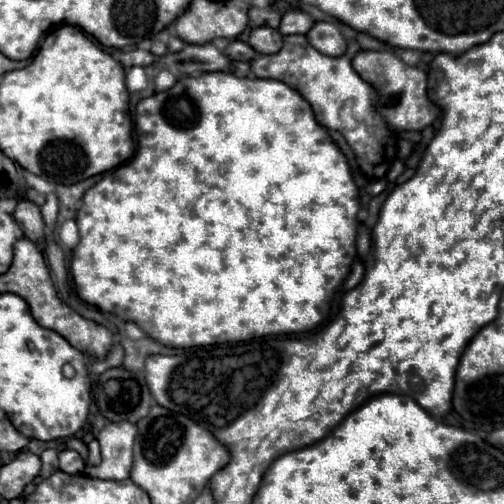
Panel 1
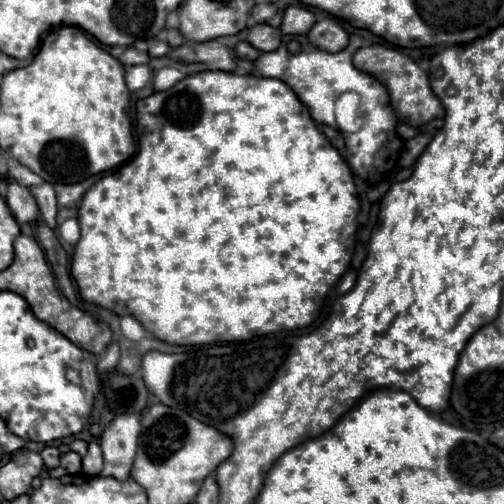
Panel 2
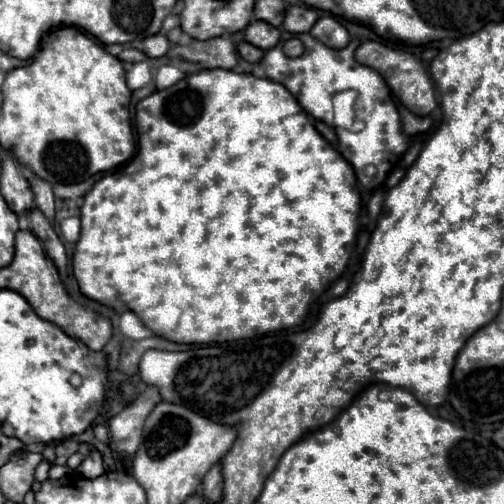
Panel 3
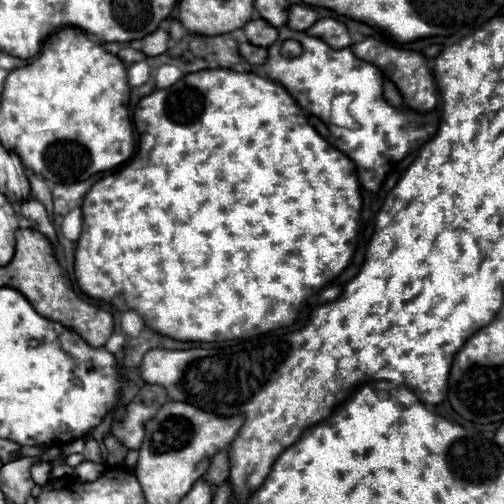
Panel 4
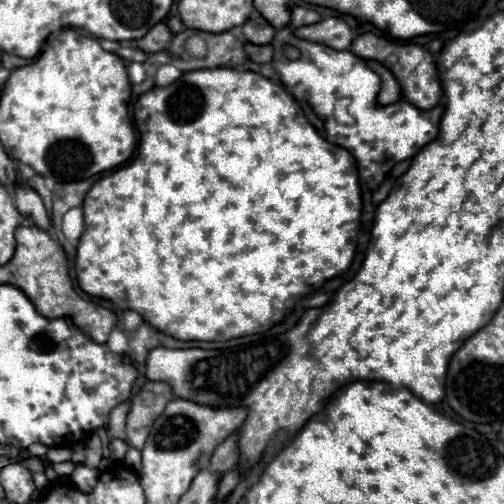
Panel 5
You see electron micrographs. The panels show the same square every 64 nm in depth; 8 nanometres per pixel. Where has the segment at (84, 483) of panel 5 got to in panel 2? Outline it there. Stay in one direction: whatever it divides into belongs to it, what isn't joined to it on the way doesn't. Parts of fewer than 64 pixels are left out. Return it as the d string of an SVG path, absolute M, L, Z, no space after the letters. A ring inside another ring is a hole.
M98 442L88 444L88 454L82 460L82 468L84 468L84 474L90 474L90 476L96 476L102 470L102 450Z

